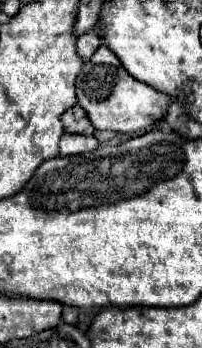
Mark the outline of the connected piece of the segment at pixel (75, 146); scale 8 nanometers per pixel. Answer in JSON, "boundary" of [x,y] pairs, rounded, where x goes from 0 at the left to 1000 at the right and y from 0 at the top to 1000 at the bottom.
{"boundary":[[[312,385],[302,397],[302,443],[401,443],[431,431],[470,431],[490,420],[470,391],[391,391],[391,385]]]}

